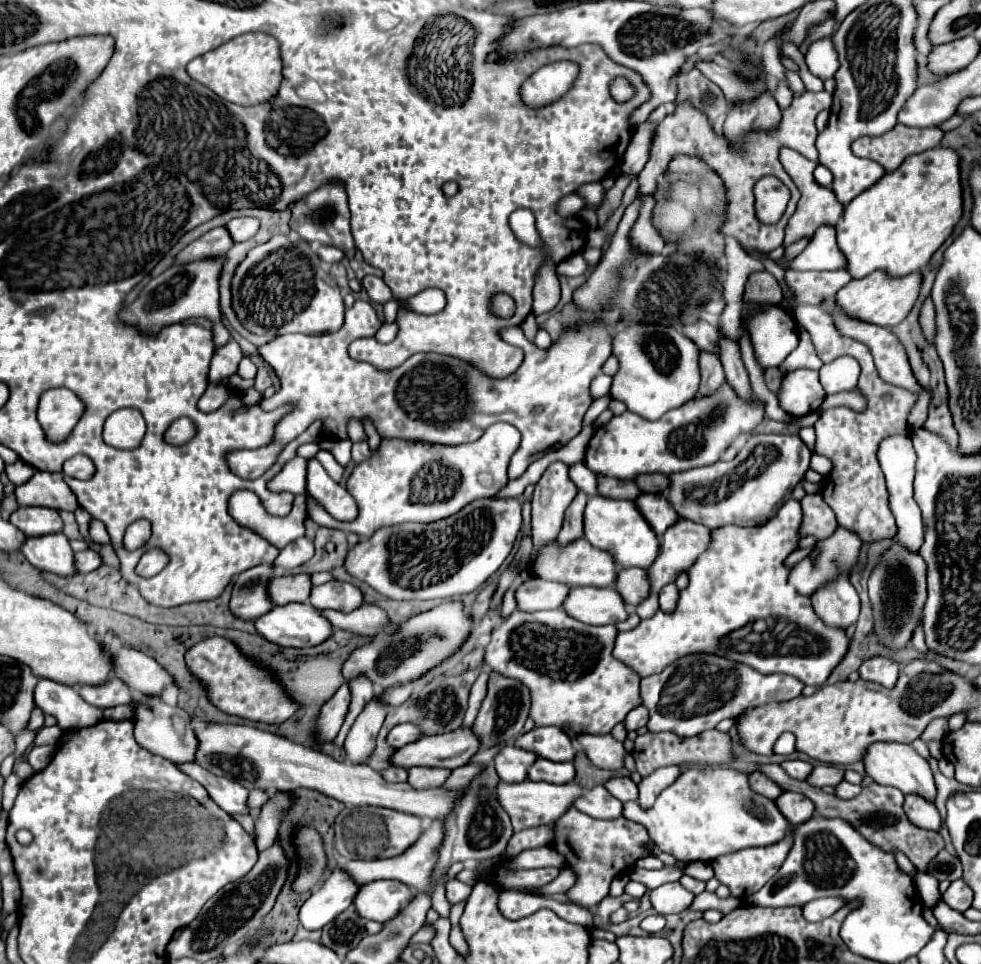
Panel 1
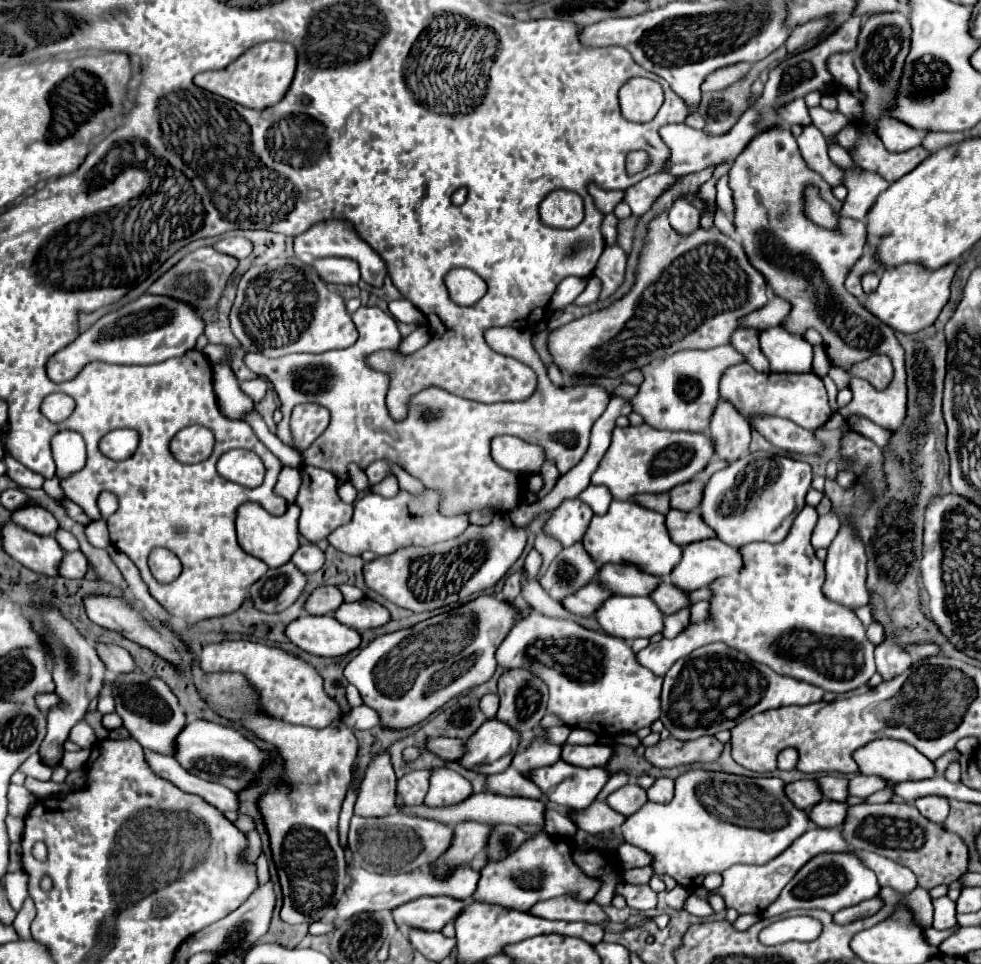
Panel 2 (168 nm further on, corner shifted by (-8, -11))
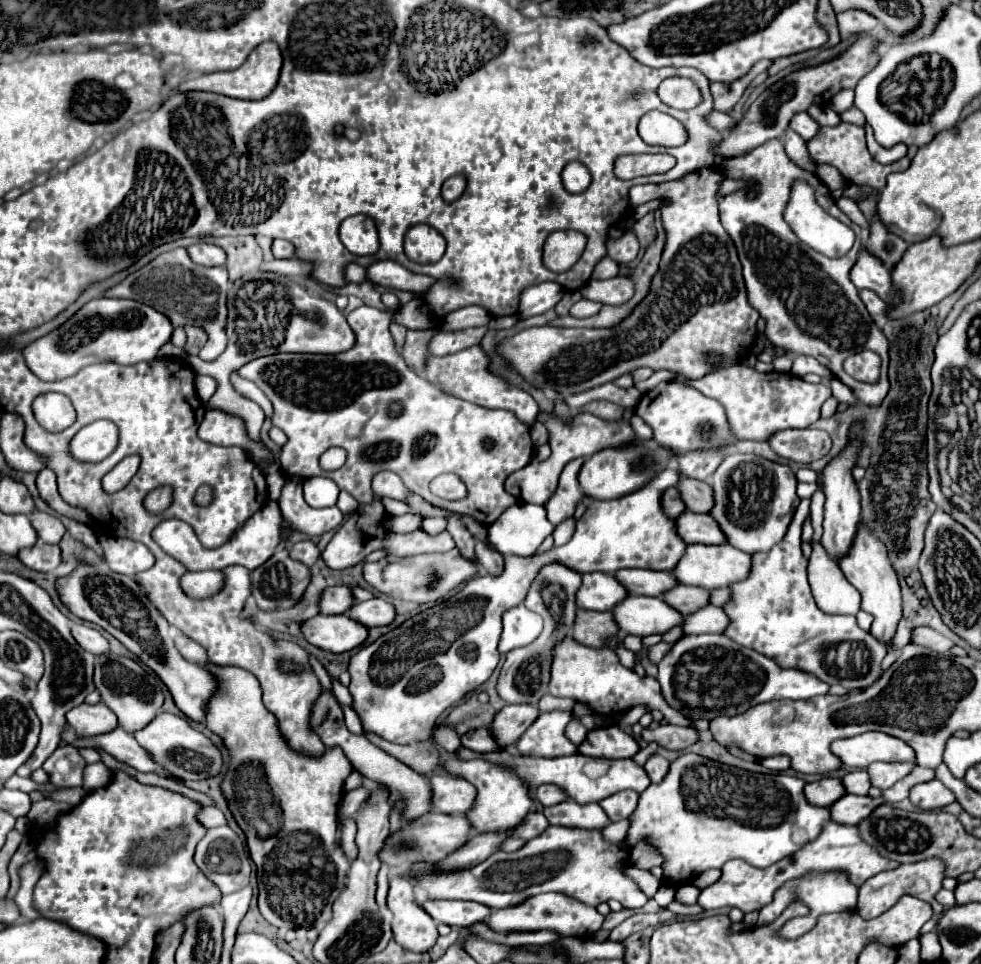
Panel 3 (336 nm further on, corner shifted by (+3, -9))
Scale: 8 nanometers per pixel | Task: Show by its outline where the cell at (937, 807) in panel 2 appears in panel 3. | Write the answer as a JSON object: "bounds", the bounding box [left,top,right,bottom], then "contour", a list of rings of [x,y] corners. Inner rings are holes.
{"bounds":[909,780,955,810],"contour":[[[931,780],[931,782],[915,784],[911,788],[909,800],[921,810],[941,810],[951,802],[955,802],[955,796],[939,780]]]}

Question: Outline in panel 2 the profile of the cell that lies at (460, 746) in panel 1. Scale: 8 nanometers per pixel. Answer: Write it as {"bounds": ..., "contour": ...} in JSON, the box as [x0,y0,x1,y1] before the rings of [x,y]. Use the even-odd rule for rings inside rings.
{"bounds":[456,720,518,776],"contour":[[[486,720],[464,746],[464,756],[456,762],[476,774],[490,776],[510,766],[518,750],[518,734],[504,722]]]}

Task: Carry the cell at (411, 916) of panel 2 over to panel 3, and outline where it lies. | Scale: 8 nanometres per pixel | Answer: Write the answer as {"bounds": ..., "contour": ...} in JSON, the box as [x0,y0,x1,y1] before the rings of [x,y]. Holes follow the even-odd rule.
{"bounds":[421,900,493,928],"contour":[[[427,900],[421,906],[433,920],[457,928],[473,926],[473,922],[485,922],[487,916],[493,912],[477,902],[459,902],[459,900]]]}

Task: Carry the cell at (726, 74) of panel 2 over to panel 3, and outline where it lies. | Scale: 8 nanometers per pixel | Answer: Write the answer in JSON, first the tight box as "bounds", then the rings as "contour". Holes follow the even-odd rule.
{"bounds":[711,62,765,112],"contour":[[[759,62],[747,76],[735,80],[733,84],[721,84],[721,82],[711,82],[711,92],[715,100],[715,110],[717,112],[731,112],[733,106],[739,102],[743,96],[745,88],[751,84],[751,80],[765,70],[765,62]]]}

